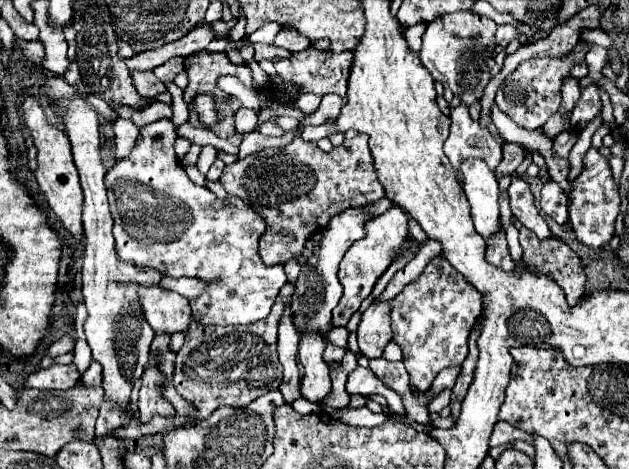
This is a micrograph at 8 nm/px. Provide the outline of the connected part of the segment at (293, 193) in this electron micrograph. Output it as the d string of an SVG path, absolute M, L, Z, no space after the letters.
M363 133L355 135L353 139L345 139L345 143L337 149L331 149L331 153L323 153L315 143L305 143L301 137L295 137L289 145L281 149L263 149L245 159L239 159L233 165L227 165L219 181L227 193L239 195L245 203L257 207L257 211L267 221L267 231L259 241L259 253L263 263L267 265L287 263L291 257L299 255L305 249L307 239L315 231L321 231L339 211L345 211L347 207L357 207L359 203L375 203L383 197L383 187L379 187L375 179L375 167L371 163L371 151L367 147L367 135Z

